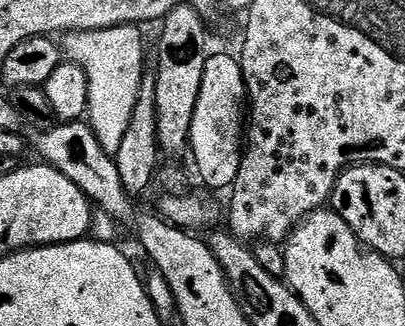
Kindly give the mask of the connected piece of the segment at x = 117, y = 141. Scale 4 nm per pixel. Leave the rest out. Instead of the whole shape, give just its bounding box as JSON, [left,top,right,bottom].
[61,25,145,155]

